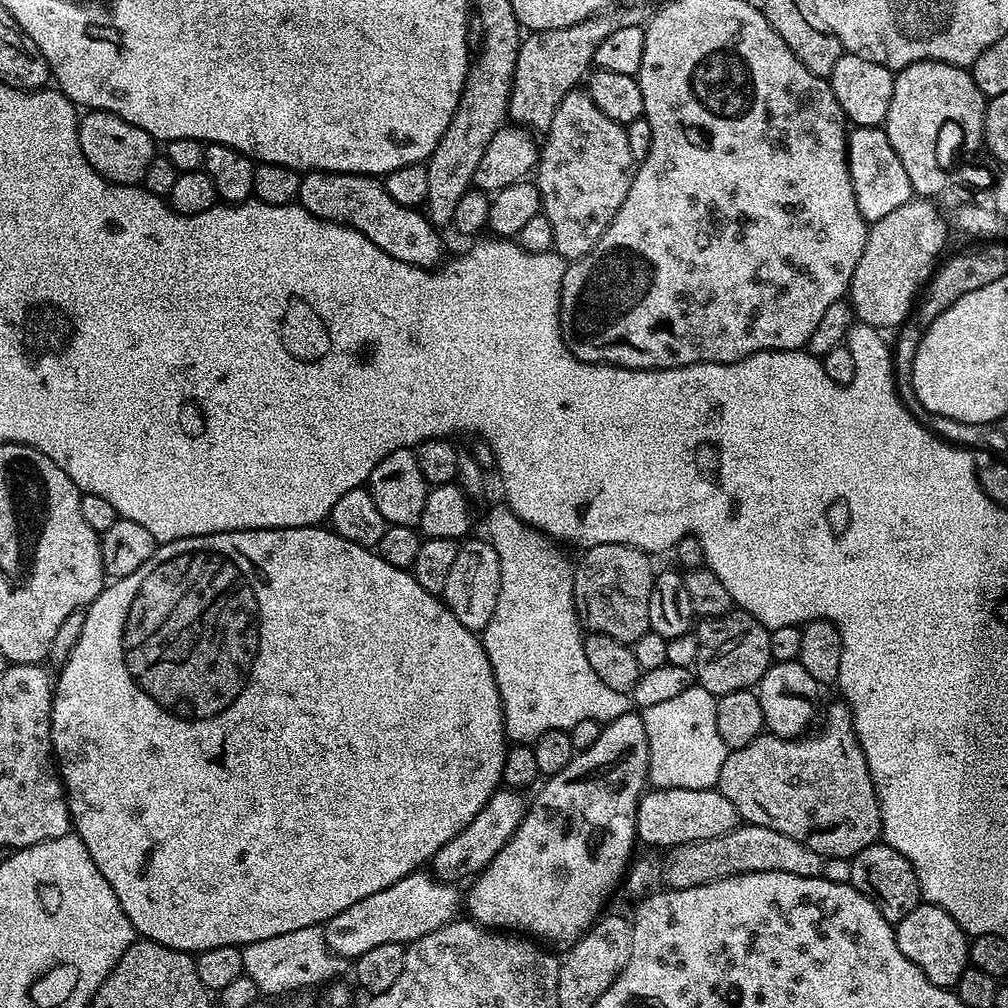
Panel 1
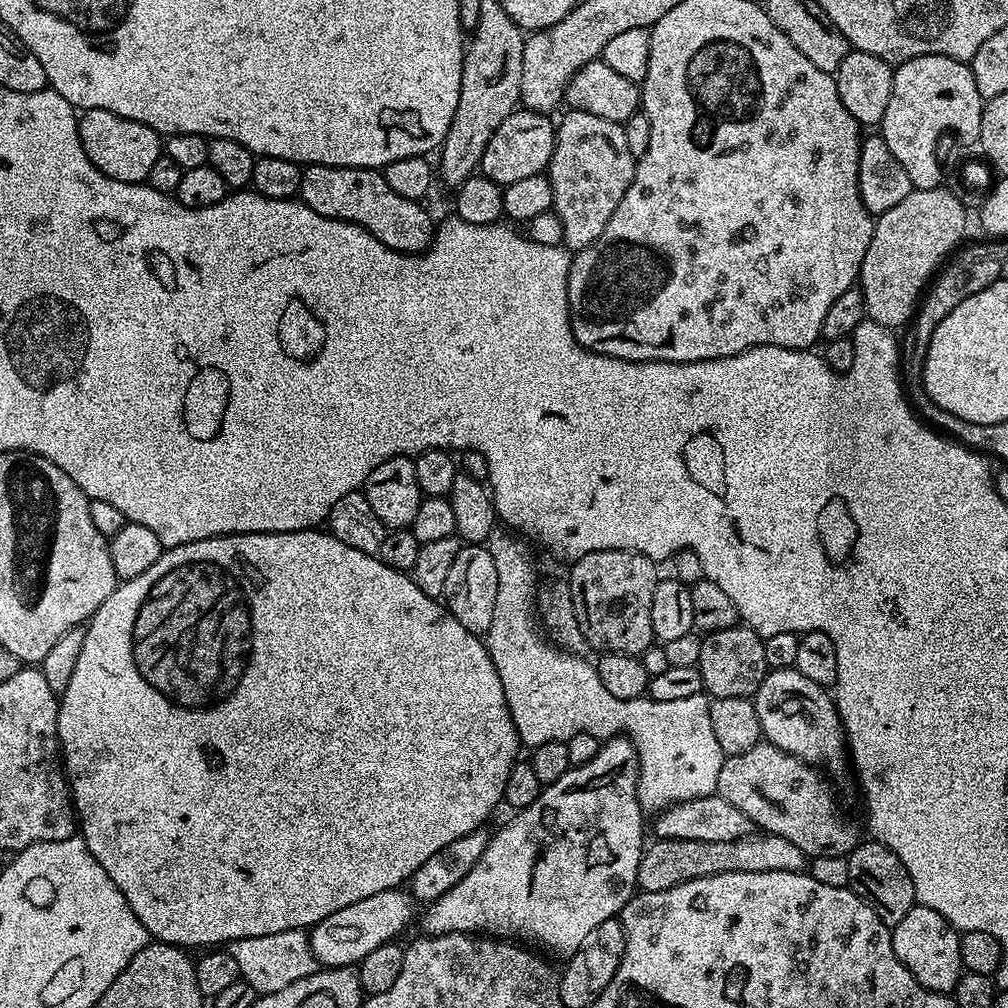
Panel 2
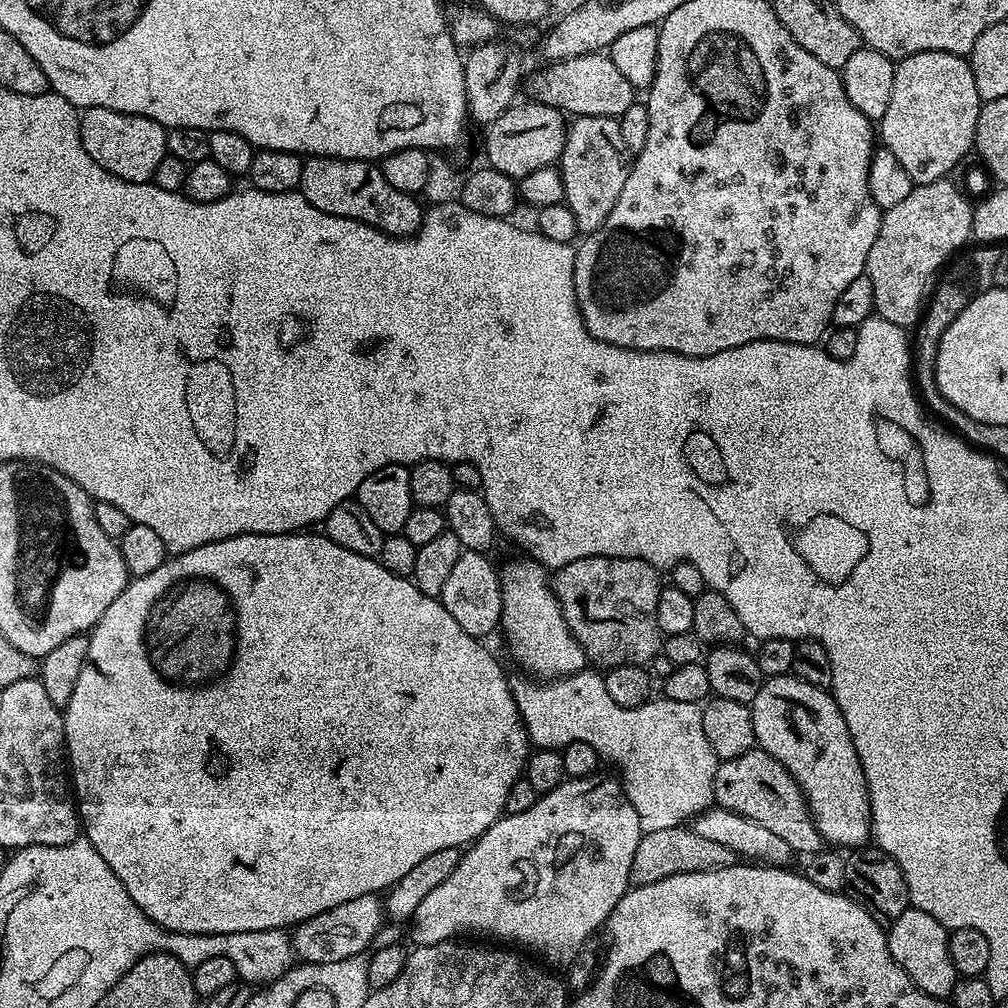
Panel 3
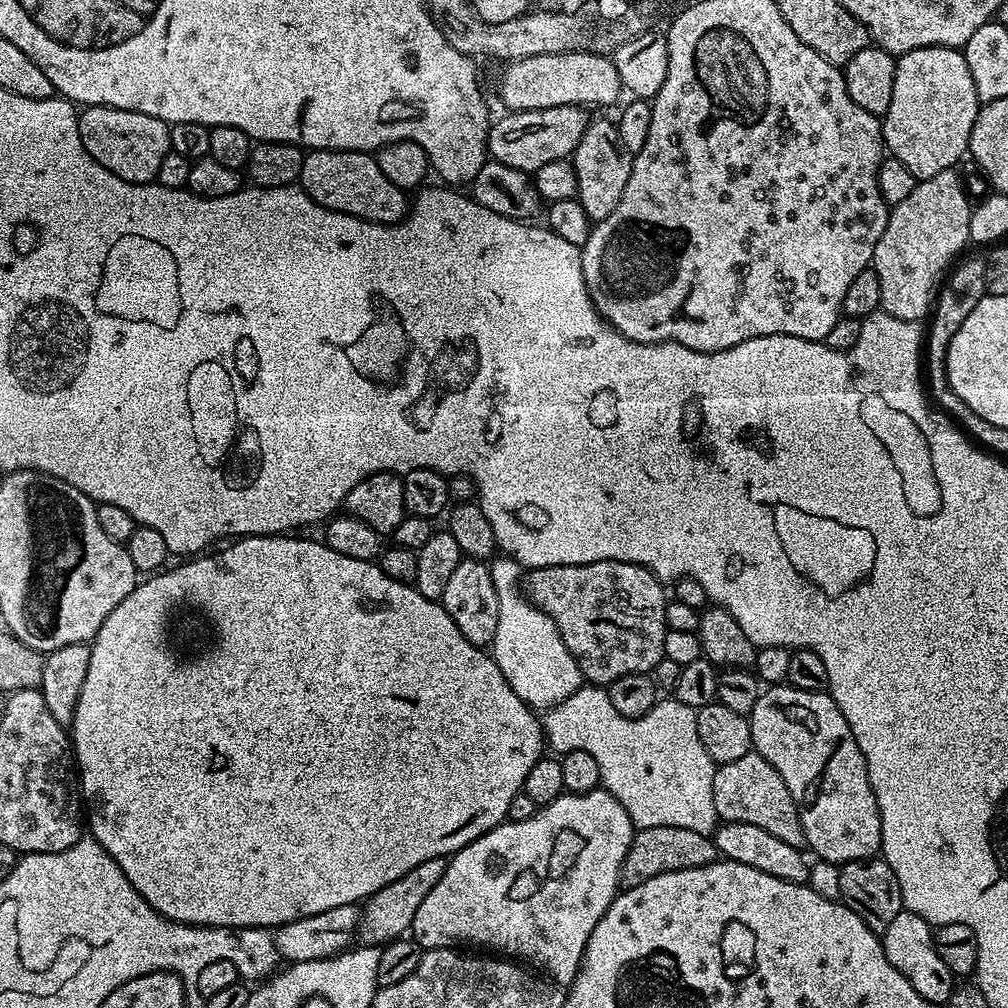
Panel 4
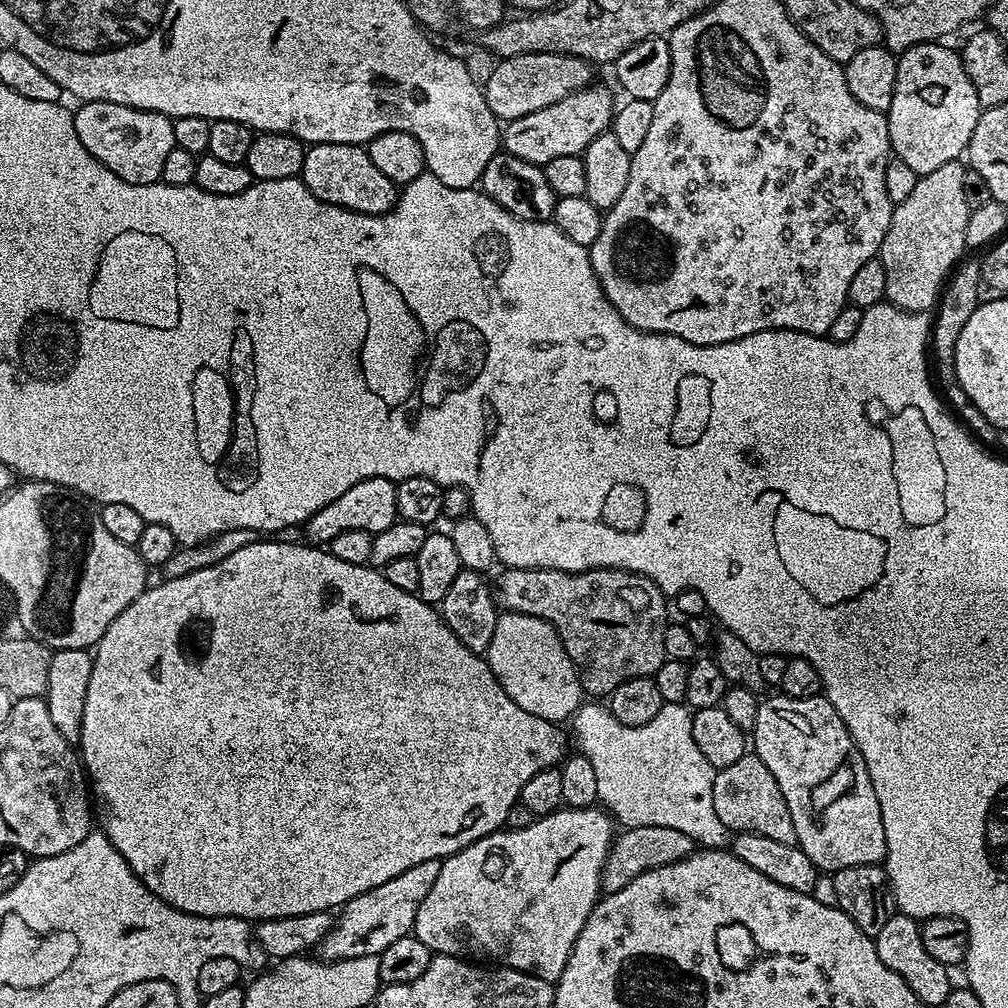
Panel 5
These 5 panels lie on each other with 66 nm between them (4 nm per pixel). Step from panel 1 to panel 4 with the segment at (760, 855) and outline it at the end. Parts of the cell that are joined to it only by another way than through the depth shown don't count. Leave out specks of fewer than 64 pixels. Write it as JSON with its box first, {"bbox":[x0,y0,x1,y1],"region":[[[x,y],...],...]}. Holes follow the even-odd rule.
{"bbox":[620,826,718,888],"region":[[[654,826],[639,829],[632,837],[632,845],[622,862],[620,888],[642,886],[658,874],[670,874],[674,870],[690,870],[712,864],[718,858],[716,841],[712,836],[698,834],[698,830],[686,830],[678,826]]]}

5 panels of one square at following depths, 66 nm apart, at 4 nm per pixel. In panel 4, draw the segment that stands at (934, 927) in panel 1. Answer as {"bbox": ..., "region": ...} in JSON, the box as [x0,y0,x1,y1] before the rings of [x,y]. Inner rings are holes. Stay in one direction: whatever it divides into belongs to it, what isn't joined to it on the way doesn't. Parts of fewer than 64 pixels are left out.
{"bbox":[882,910,954,1006],"region":[[[901,910],[898,918],[894,918],[890,926],[886,926],[882,943],[886,958],[890,958],[890,966],[894,966],[894,970],[898,970],[898,974],[902,974],[902,978],[906,978],[906,982],[910,982],[910,986],[914,986],[914,990],[918,990],[922,998],[938,1006],[947,1005],[954,987],[954,977],[950,966],[946,966],[942,958],[938,958],[933,925],[918,918],[918,914]]]}

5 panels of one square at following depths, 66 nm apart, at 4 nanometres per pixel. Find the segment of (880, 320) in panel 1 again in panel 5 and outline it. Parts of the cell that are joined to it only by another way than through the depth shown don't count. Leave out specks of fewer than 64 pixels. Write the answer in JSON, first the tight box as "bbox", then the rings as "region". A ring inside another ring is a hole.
{"bbox":[878,160,970,314],"region":[[[960,160],[946,162],[946,166],[938,166],[938,170],[930,170],[930,174],[917,179],[914,191],[893,207],[890,230],[886,230],[886,238],[878,253],[882,270],[886,270],[887,303],[907,312],[925,314],[931,313],[939,305],[940,294],[948,277],[961,263],[965,255],[963,252],[966,252],[966,222],[970,209],[966,202],[966,190],[962,190],[964,170],[965,165]]]}

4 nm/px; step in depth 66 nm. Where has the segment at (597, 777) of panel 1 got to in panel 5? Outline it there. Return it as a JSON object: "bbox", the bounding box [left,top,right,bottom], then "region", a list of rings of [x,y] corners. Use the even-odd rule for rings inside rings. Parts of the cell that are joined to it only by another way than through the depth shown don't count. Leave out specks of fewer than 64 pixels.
{"bbox":[412,806,614,980],"region":[[[562,806],[549,816],[533,818],[530,826],[483,836],[461,852],[443,857],[434,887],[418,906],[412,932],[434,954],[491,962],[543,980],[559,980],[586,918],[602,895],[604,864],[614,839],[612,828],[614,821],[603,807]]]}

